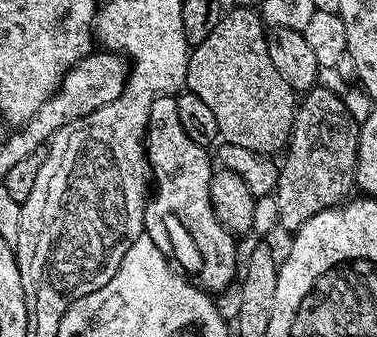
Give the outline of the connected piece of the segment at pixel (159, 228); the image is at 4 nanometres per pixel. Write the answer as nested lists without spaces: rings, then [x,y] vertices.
[[[161,95],[155,101],[155,105],[151,105],[151,117],[149,118],[149,129],[147,132],[147,162],[149,164],[149,170],[151,172],[151,179],[155,186],[152,188],[151,194],[148,196],[145,205],[145,230],[144,234],[151,237],[151,241],[155,241],[155,245],[159,250],[164,253],[166,259],[173,264],[174,268],[180,274],[184,275],[190,283],[194,283],[196,287],[201,288],[203,291],[210,293],[218,293],[224,287],[234,286],[235,280],[239,275],[239,259],[237,263],[237,243],[233,232],[227,230],[220,221],[215,217],[215,209],[211,205],[211,181],[213,180],[213,172],[215,170],[214,164],[209,164],[209,157],[211,161],[211,155],[208,150],[199,145],[195,145],[195,141],[191,141],[191,137],[187,137],[187,133],[183,133],[183,125],[179,125],[179,109],[177,108],[177,101],[174,96]]]

